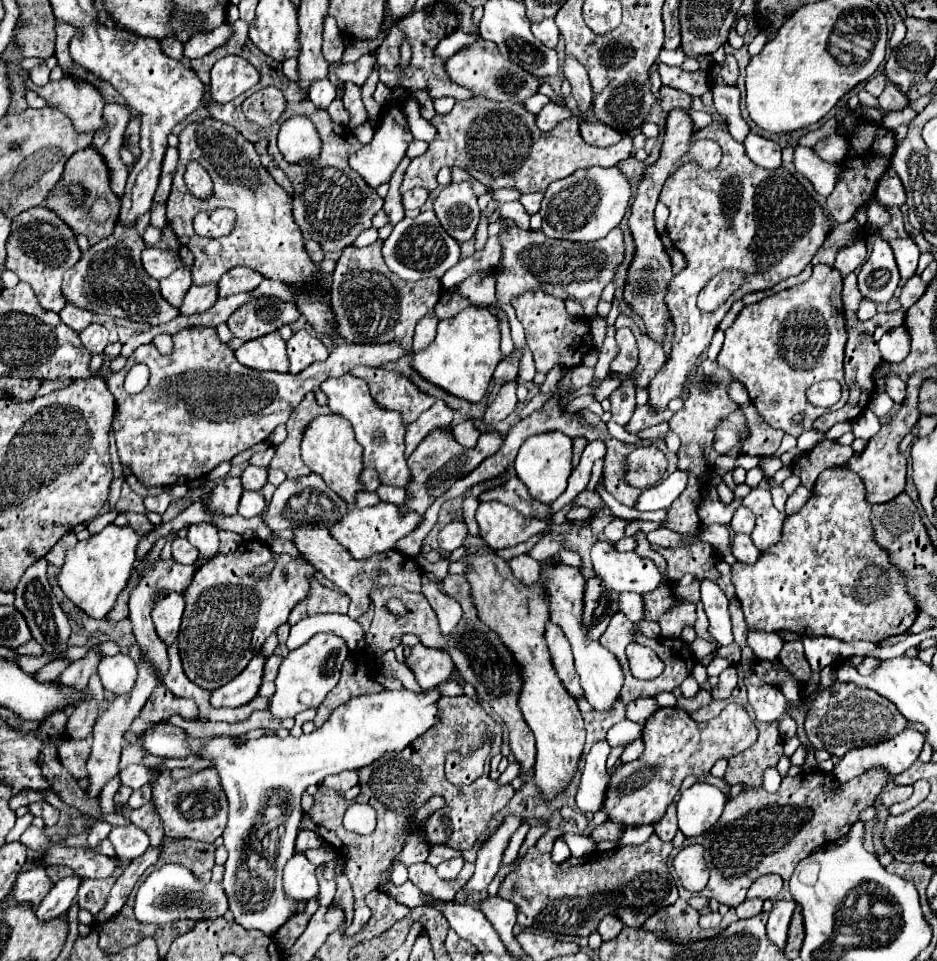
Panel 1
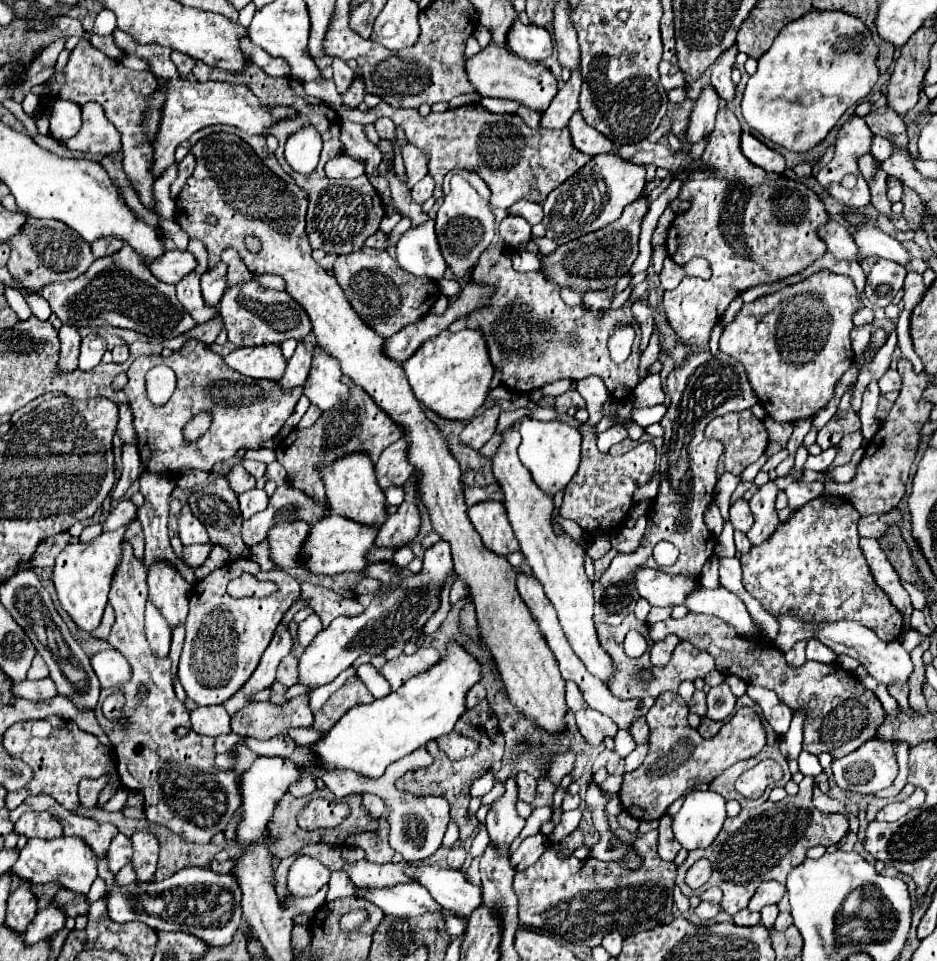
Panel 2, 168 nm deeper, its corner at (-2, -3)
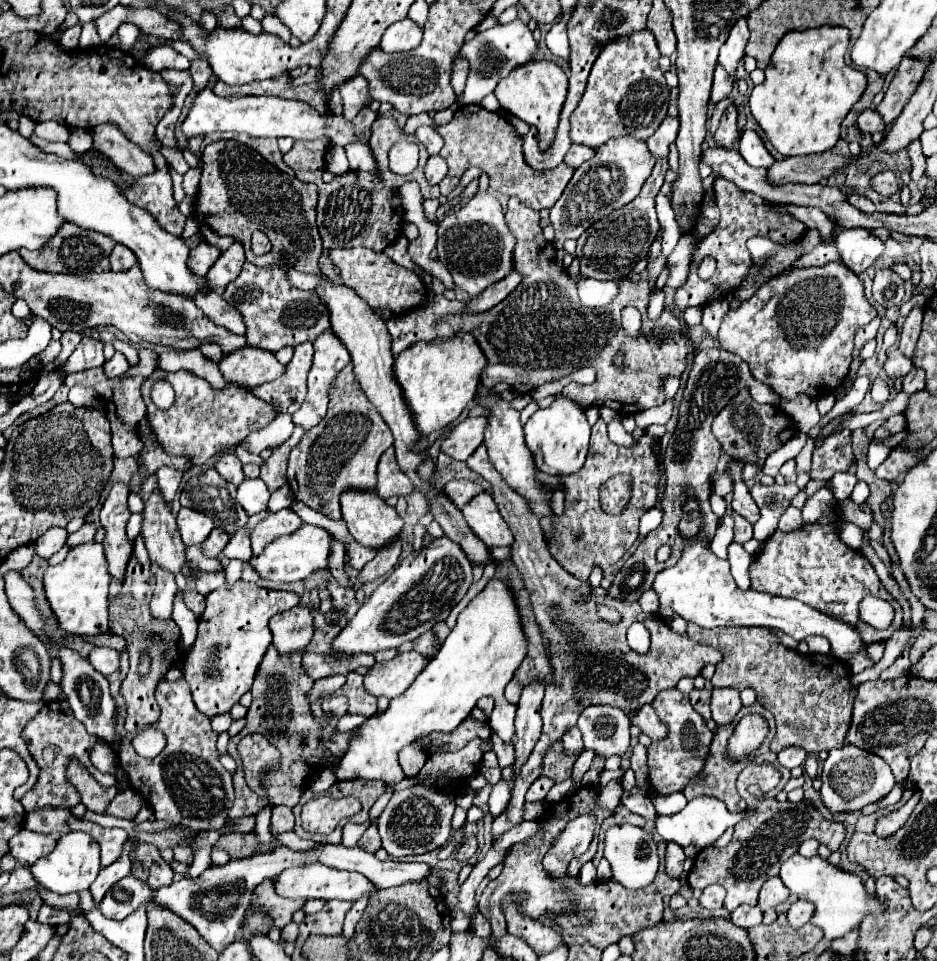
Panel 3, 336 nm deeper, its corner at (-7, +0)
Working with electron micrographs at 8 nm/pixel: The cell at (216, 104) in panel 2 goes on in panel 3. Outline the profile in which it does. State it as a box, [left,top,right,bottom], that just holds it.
[182,88,376,146]

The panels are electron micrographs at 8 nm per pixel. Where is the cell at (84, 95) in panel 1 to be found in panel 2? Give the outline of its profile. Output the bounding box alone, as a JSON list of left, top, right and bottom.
[65,103,121,155]

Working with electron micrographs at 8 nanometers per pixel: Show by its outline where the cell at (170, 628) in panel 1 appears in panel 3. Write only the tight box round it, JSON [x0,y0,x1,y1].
[142,490,188,574]

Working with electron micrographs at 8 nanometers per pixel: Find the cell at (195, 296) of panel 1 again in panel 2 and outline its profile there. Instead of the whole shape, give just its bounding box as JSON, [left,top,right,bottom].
[201,261,227,305]

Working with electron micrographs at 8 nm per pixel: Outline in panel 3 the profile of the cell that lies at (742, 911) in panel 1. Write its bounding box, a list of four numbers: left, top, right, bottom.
[730,906,762,928]

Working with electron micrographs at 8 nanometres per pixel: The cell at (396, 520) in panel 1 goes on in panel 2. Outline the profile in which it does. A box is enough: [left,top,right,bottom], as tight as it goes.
[303,515,377,575]

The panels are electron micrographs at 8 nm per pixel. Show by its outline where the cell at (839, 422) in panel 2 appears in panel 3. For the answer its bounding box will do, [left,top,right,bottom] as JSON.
[812,428,854,480]

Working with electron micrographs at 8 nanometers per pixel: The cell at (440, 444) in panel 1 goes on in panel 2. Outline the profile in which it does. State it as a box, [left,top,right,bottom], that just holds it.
[375,477,421,549]

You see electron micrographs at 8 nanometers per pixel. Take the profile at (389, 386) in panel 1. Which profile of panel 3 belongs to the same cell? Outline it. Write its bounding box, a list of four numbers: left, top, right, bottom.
[288,364,394,520]

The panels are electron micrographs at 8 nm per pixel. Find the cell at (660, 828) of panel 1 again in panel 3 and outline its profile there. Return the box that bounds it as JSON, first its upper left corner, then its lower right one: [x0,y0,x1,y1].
[666,842,684,876]

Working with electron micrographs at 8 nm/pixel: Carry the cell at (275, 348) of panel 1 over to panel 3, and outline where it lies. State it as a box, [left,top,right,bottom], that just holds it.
[220,346,286,388]

